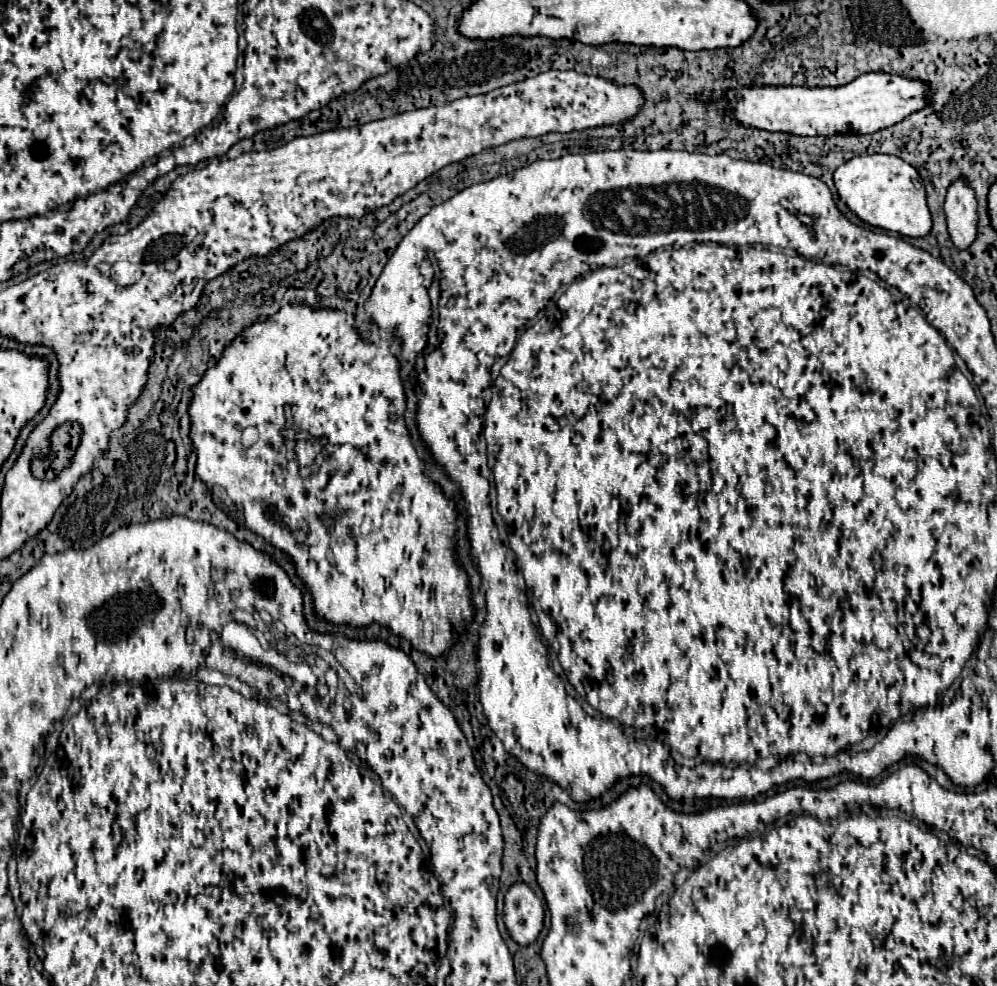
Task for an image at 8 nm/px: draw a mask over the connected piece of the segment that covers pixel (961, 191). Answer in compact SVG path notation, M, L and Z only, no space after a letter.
M958 177L948 187L944 213L948 219L948 231L956 247L966 249L976 239L976 195L966 177Z

